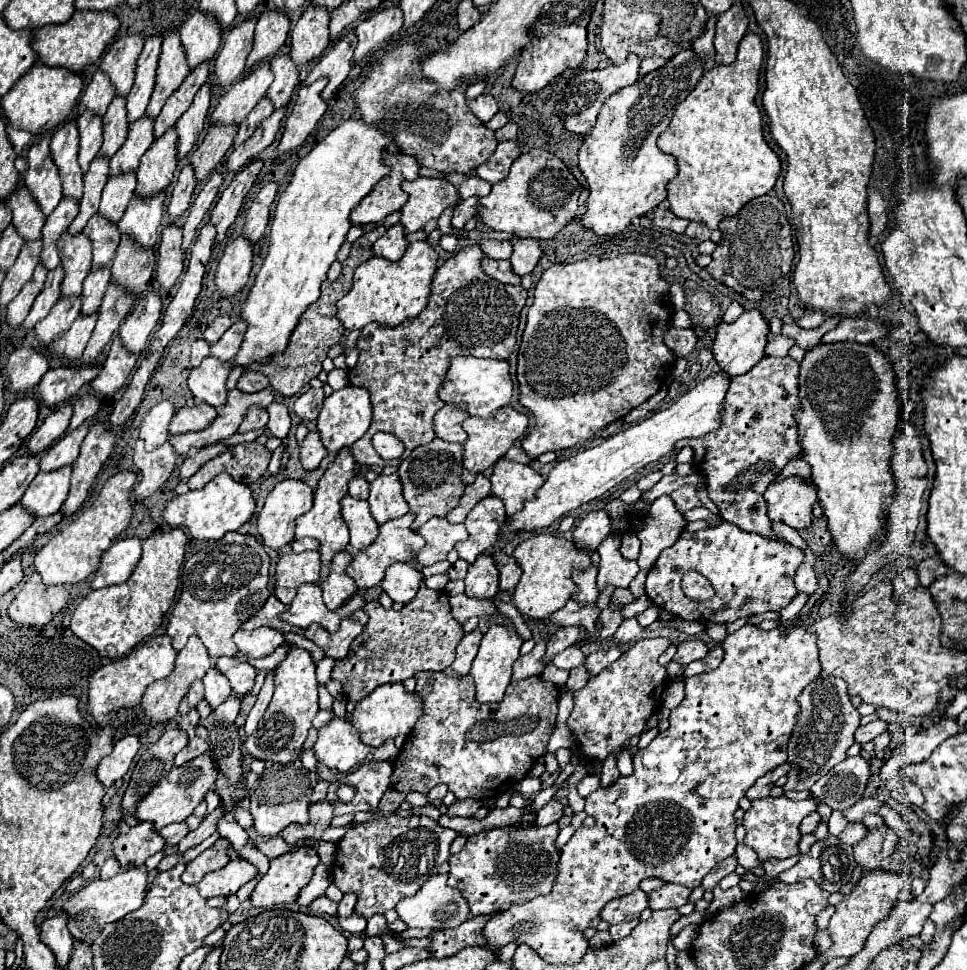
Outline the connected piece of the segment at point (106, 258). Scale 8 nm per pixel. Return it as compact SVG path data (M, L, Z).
M93 215L89 219L89 223L85 225L83 233L93 243L93 265L91 265L91 271L107 267L113 261L115 249L117 249L119 239L121 239L121 235L117 231L117 225L107 221L107 219L101 219L101 215Z

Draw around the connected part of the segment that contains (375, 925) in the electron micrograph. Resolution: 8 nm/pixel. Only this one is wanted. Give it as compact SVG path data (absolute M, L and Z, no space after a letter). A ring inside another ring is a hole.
M374 915L373 917L367 920L367 926L365 929L366 936L382 936L384 934L391 934L396 936L395 932L390 931L387 928L387 921L384 915Z

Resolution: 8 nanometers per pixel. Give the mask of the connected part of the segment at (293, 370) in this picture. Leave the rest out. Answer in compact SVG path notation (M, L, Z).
M383 225L375 227L373 231L367 231L363 233L355 243L353 243L353 249L351 249L351 255L349 259L343 263L343 273L339 275L339 279L335 283L323 283L321 285L321 297L317 299L317 303L313 303L305 315L301 315L297 327L293 329L293 335L289 339L289 347L287 351L283 351L281 355L273 355L273 359L269 359L269 363L257 363L257 367L249 367L249 371L255 371L255 373L261 373L269 379L269 385L279 391L283 397L291 397L291 395L297 395L303 387L309 385L309 381L313 377L317 377L317 373L321 371L321 363L323 359L327 357L327 351L331 345L335 345L339 341L339 337L345 333L345 327L341 327L341 321L335 317L335 303L349 293L351 289L351 277L353 277L353 271L355 267L359 267L363 261L371 259L373 253L371 253L371 247L373 243L385 233L387 229Z

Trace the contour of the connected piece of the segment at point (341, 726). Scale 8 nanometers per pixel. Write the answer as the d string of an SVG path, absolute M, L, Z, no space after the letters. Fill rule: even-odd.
M333 719L325 729L321 729L315 743L317 759L329 769L337 769L339 773L355 769L367 759L369 753L371 747L361 743L357 729L343 719Z

